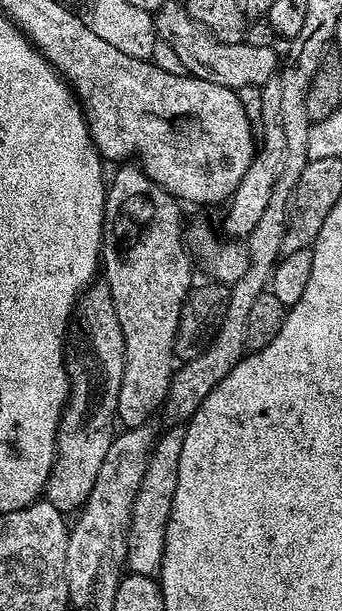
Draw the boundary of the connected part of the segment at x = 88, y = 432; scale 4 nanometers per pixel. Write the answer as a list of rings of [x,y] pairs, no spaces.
[[[98,279],[91,284],[78,299],[74,307],[73,318],[66,331],[66,378],[68,379],[68,395],[66,406],[62,408],[62,418],[58,424],[56,447],[52,471],[46,480],[45,500],[52,503],[64,515],[73,514],[85,505],[92,491],[92,483],[96,483],[96,474],[100,472],[100,463],[104,463],[104,455],[108,455],[108,447],[116,436],[116,418],[118,416],[118,396],[120,383],[124,379],[124,363],[126,362],[126,337],[120,331],[116,319],[114,300],[105,280]]]

